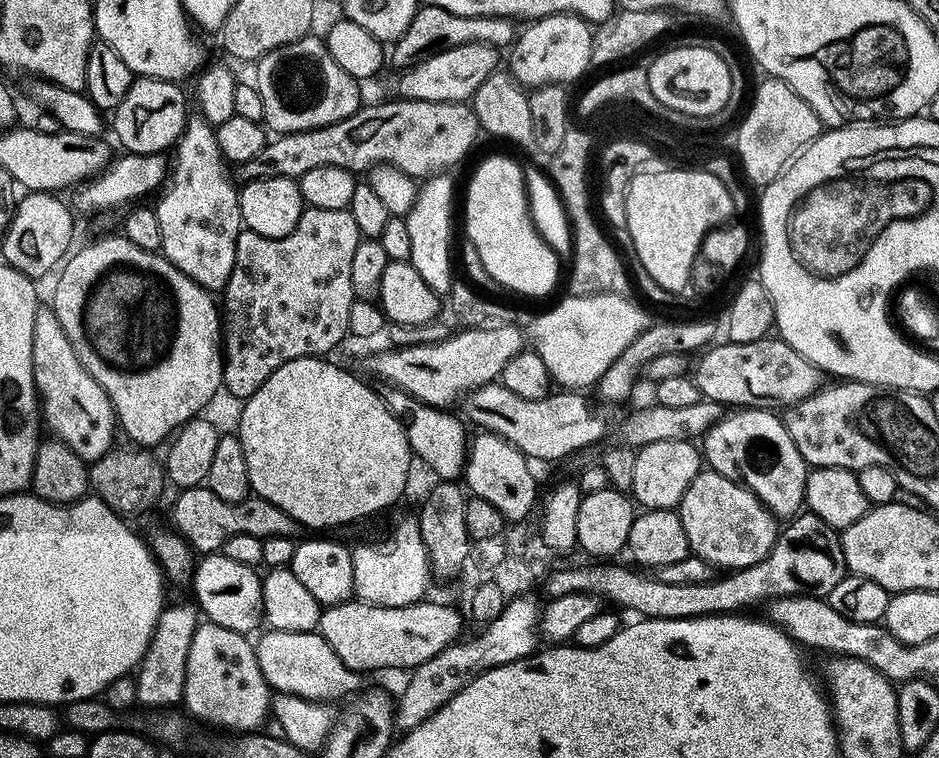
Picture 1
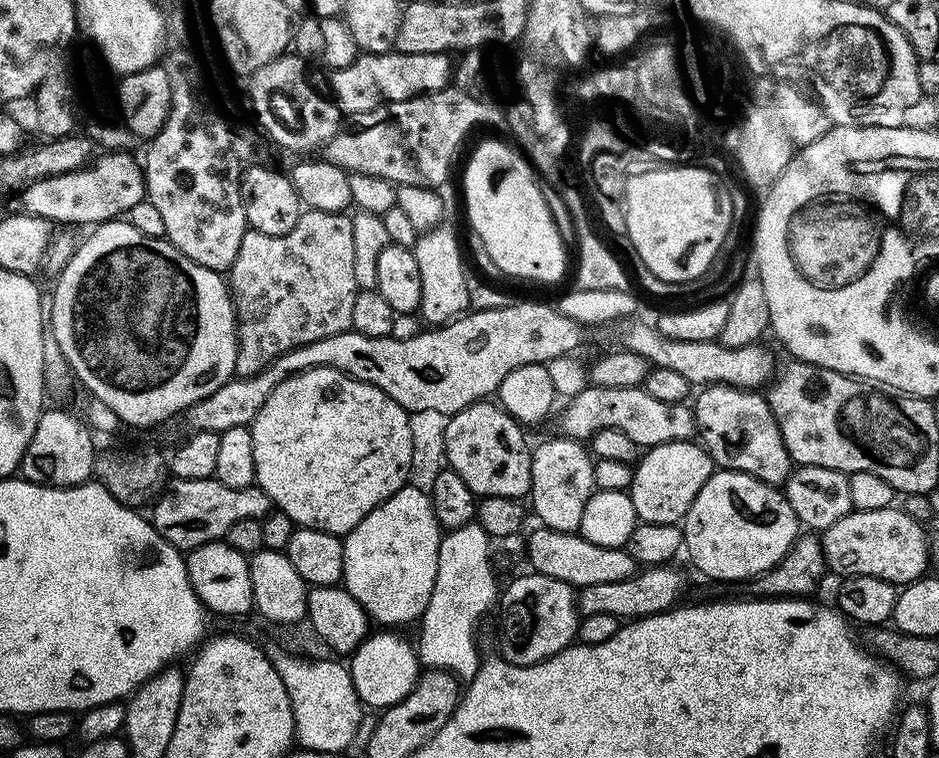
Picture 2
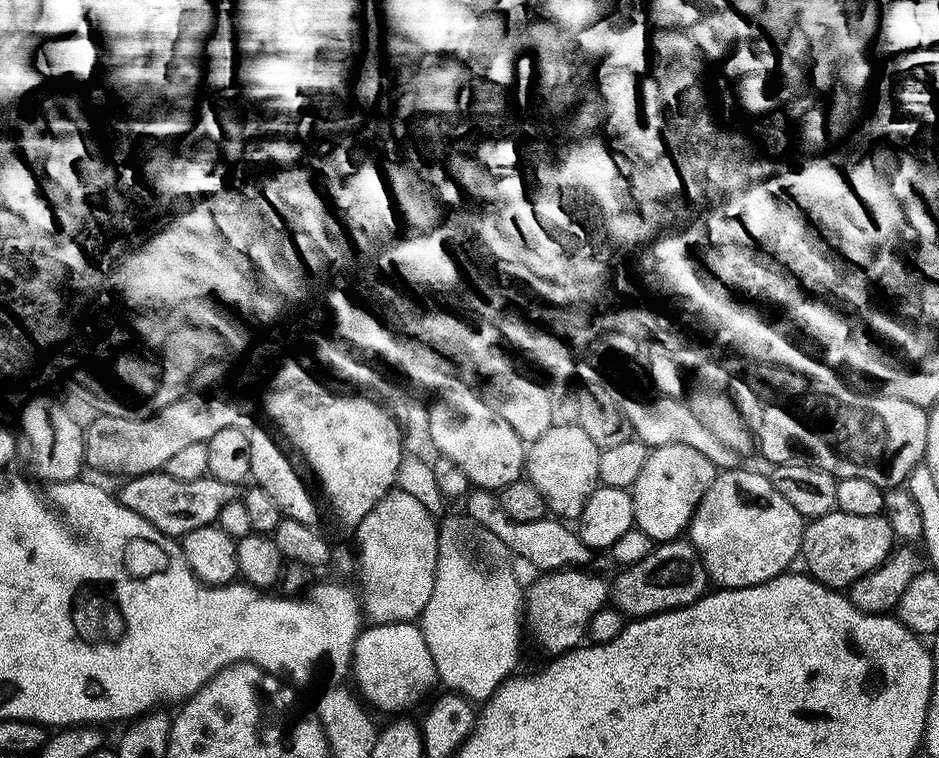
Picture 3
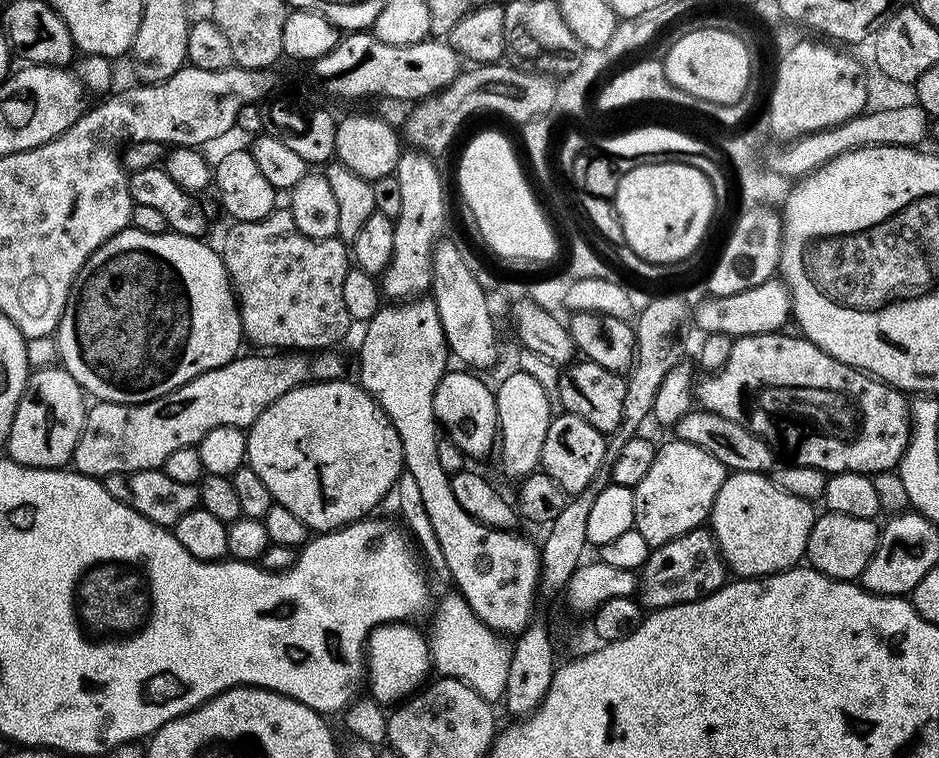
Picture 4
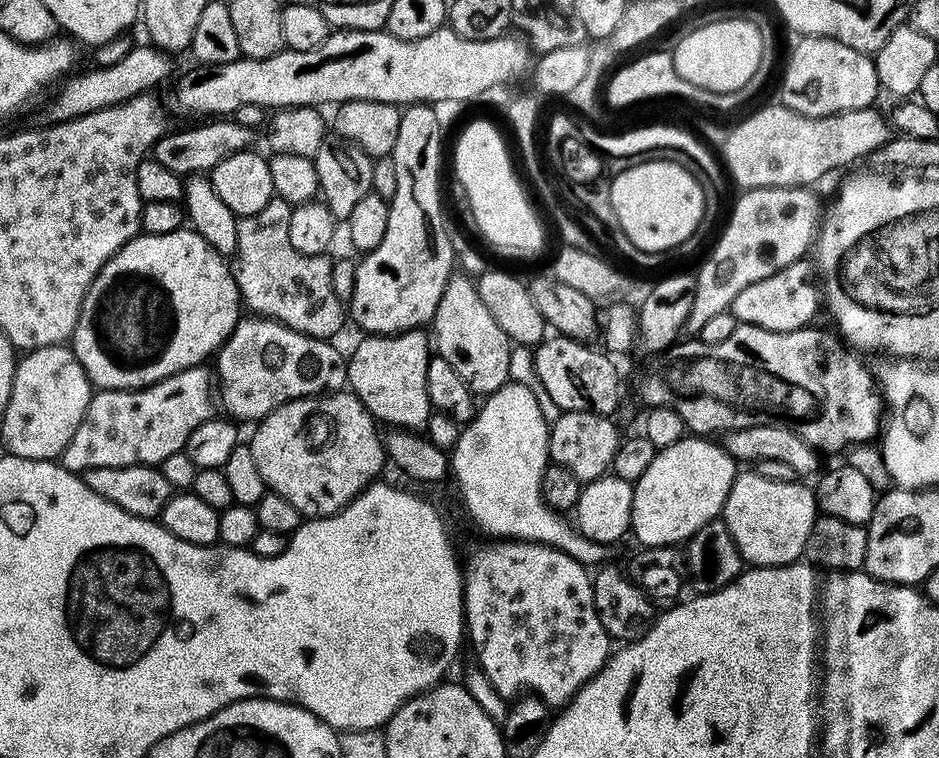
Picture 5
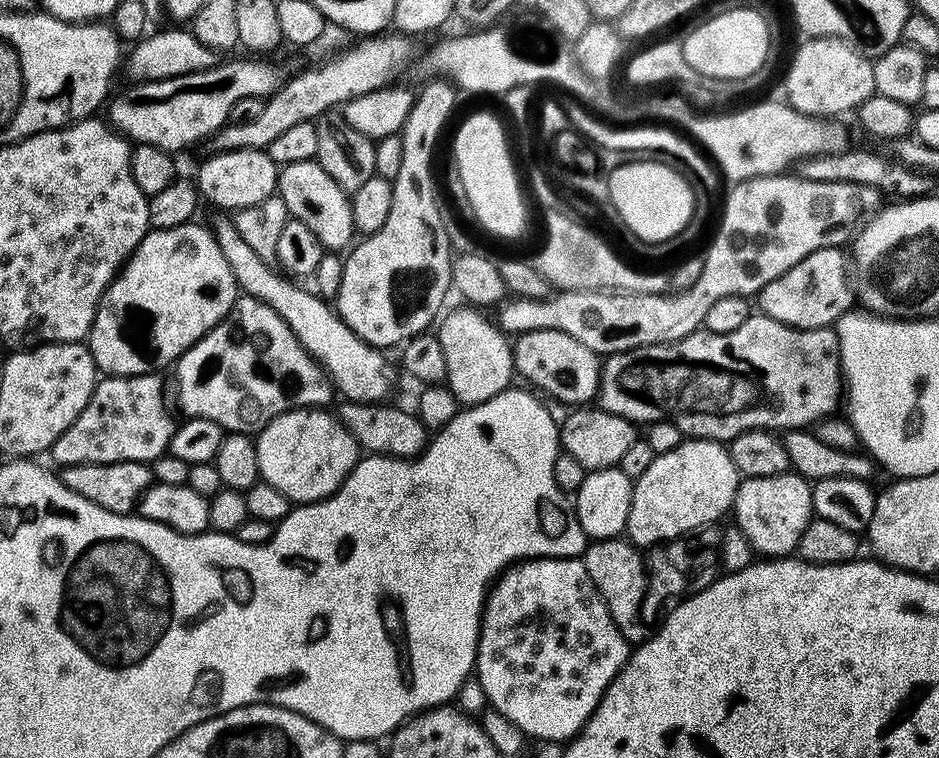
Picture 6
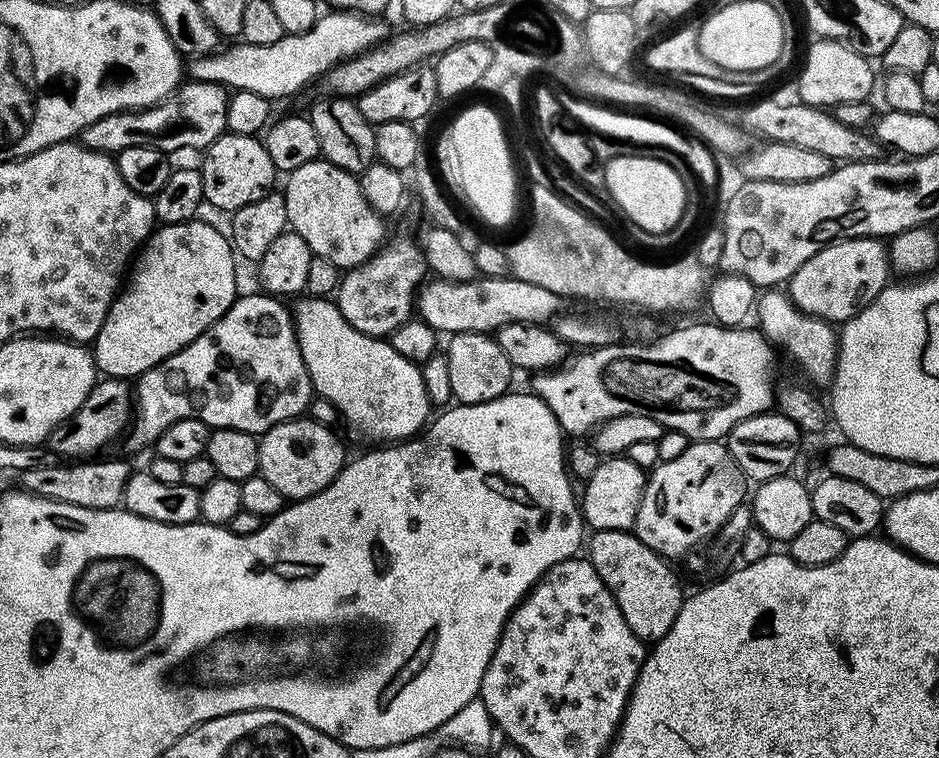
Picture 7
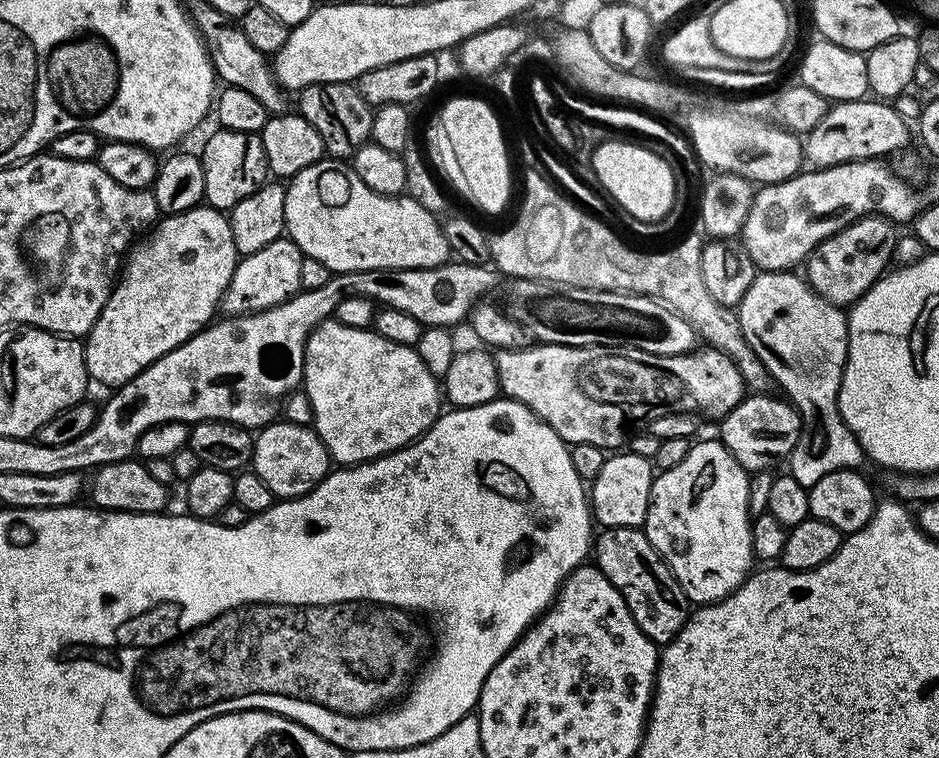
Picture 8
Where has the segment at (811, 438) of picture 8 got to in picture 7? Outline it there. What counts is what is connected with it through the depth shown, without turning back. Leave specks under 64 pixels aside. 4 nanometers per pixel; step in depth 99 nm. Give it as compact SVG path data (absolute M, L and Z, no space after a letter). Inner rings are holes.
M768 290L759 297L759 331L773 345L784 347L784 352L816 384L831 385L838 359L838 332L831 323L804 313L796 308L790 296L780 290Z

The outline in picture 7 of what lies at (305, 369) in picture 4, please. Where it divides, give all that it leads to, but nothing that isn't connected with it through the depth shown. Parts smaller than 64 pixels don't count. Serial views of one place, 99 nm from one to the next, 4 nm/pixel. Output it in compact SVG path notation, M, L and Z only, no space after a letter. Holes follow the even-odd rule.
M104 378L90 390L86 402L82 402L72 418L64 424L59 424L46 441L47 447L61 452L64 458L92 458L103 450L107 444L125 435L134 415L134 392L129 381L124 378Z

